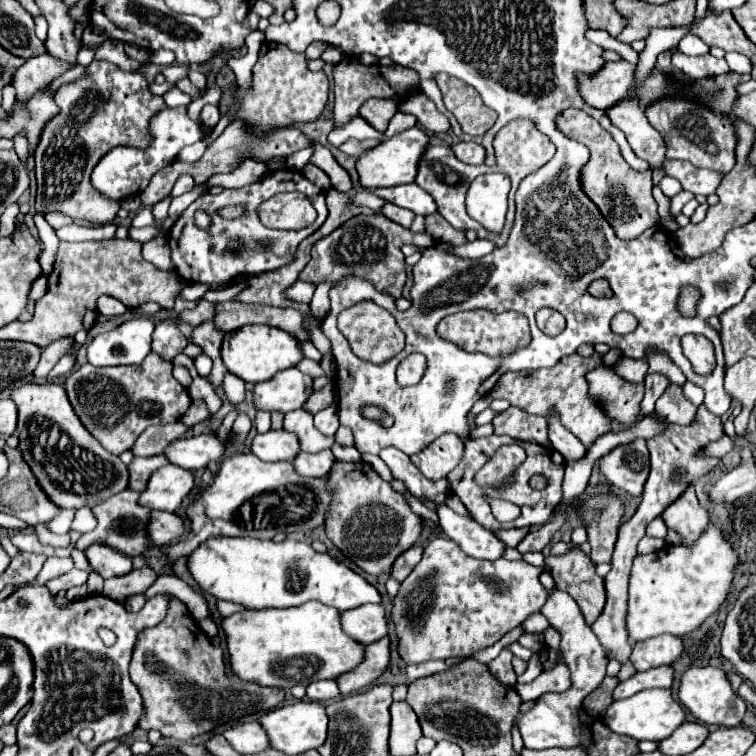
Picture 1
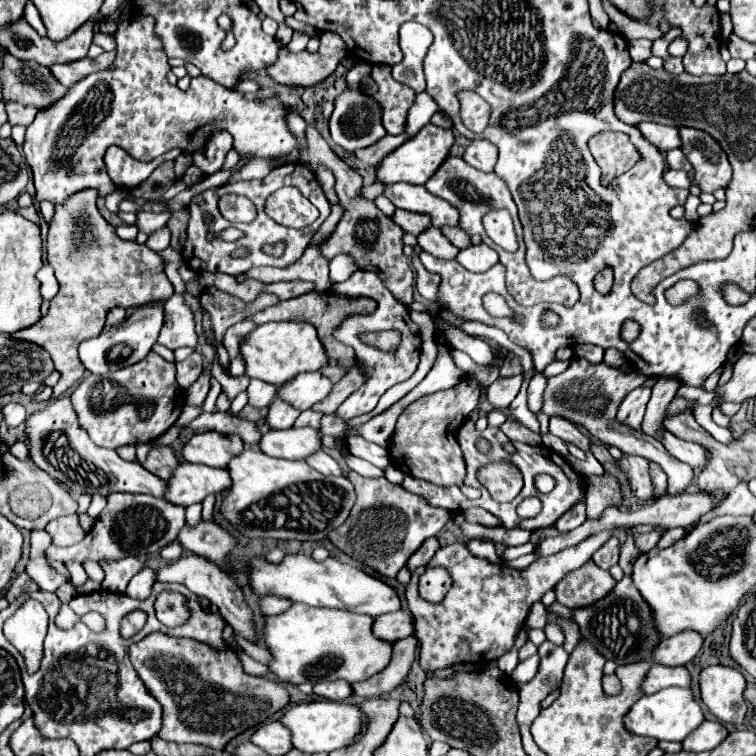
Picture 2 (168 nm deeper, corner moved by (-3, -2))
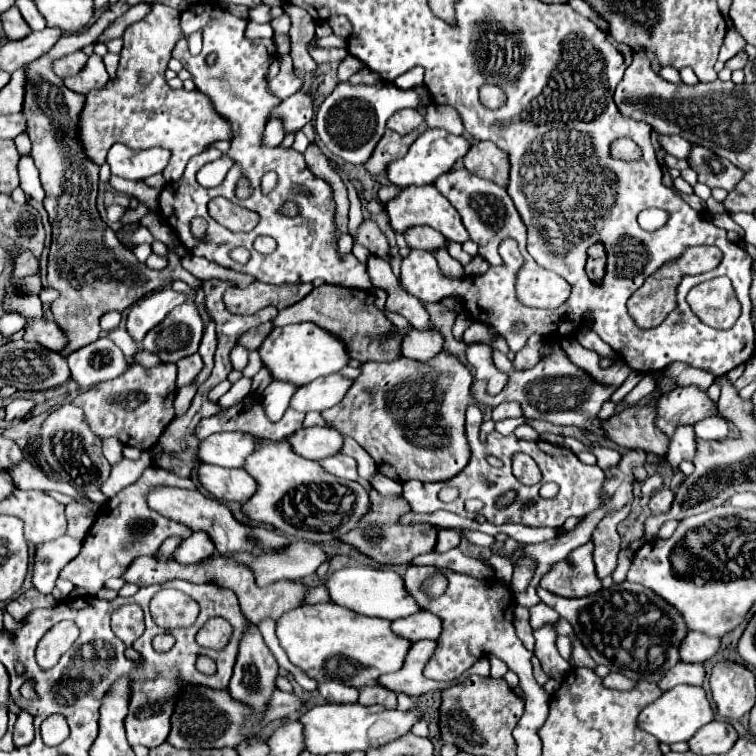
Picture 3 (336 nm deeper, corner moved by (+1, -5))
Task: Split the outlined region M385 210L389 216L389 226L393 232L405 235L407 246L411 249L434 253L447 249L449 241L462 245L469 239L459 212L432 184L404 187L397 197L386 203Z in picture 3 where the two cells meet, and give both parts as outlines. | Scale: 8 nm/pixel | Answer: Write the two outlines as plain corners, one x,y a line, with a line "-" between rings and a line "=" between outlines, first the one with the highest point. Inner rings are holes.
432,184
404,187
397,197
386,203
385,210
387,210
387,216
389,216
389,226
395,233
405,235
409,228
428,226
442,233
451,242
457,242
462,245
469,239
459,212
448,201
448,198
442,195
=
416,226
409,228
405,233
407,246
411,249
419,249
427,252
437,252
441,249
447,249
449,240
437,230
428,226

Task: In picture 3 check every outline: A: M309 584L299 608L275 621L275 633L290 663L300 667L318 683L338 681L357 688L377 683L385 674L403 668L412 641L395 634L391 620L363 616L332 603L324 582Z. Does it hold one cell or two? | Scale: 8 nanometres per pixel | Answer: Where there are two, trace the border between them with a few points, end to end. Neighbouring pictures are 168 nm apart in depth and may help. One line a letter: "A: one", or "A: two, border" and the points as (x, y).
A: two, border (331, 601), (317, 602), (303, 604)

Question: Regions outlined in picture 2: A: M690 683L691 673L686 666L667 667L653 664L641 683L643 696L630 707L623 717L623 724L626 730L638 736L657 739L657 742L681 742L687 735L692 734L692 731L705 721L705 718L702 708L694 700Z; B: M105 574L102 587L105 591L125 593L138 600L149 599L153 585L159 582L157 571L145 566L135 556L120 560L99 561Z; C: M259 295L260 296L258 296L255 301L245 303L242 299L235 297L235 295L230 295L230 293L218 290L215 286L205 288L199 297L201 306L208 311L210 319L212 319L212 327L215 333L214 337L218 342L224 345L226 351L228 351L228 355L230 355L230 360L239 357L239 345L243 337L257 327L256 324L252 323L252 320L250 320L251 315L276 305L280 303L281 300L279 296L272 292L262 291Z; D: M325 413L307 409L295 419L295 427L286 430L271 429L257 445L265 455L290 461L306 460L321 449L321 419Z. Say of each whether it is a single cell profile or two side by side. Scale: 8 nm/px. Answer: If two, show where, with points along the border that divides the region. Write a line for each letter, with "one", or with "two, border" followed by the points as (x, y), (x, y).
A: two, border (689, 688), (667, 686), (652, 694), (643, 695)
B: two, border (144, 565), (127, 583), (125, 592)
C: two, border (249, 319), (247, 318), (232, 324), (223, 333), (221, 341)
D: two, border (294, 427), (309, 426), (321, 437)

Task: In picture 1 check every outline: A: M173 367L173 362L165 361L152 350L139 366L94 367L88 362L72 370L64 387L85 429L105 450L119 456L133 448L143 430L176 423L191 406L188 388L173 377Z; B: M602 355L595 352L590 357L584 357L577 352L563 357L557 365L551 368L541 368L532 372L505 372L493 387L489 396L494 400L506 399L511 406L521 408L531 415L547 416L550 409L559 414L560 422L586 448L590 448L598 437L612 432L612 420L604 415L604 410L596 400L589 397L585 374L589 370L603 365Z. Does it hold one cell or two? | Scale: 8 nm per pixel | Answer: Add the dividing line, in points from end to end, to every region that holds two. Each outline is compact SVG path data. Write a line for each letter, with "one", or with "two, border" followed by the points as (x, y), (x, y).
A: one
B: one

